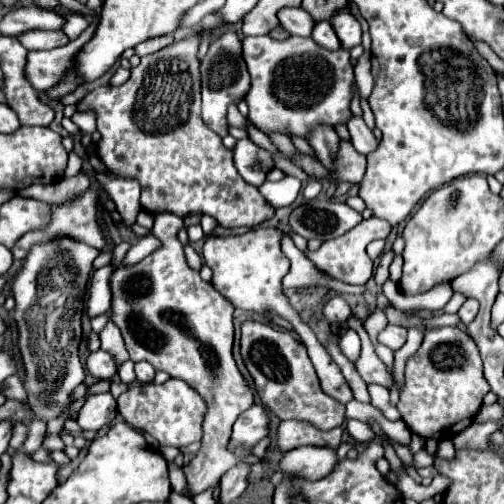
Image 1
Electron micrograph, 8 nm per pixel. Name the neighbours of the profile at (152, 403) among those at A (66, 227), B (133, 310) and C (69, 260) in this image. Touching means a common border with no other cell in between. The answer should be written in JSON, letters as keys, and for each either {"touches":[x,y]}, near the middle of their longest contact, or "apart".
{"A":"apart","B":{"touches":[201,397]},"C":"apart"}

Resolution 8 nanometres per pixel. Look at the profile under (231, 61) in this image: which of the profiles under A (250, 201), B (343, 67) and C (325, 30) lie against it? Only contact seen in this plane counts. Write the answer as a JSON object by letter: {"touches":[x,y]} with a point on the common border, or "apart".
{"A":{"touches":[200,104]},"B":{"touches":[246,67]},"C":"apart"}

